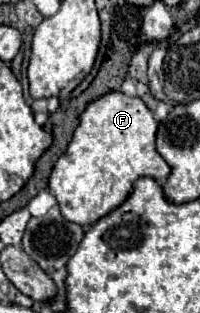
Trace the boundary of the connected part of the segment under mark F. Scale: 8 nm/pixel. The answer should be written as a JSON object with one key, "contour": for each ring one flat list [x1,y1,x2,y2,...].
{"contour":[[107,92,99,100,91,102,83,112,79,126,75,128,67,152,57,160,49,178,49,192,57,198,61,206,61,214,69,222,91,226,103,216,111,214,129,198,137,178,151,176,155,180,165,180,171,172,171,166,157,152,157,128,159,128,159,120,155,120,153,112,139,96,127,96,123,92]]}

